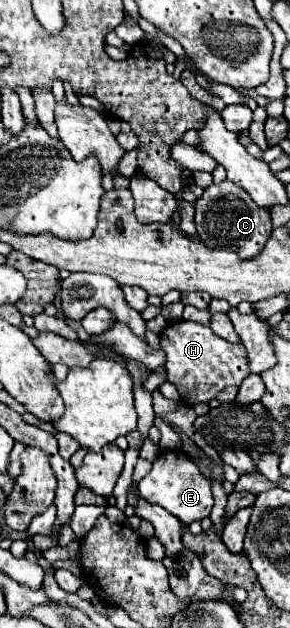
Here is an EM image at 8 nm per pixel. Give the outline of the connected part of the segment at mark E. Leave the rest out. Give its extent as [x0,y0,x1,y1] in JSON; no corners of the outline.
[137,451,213,525]

